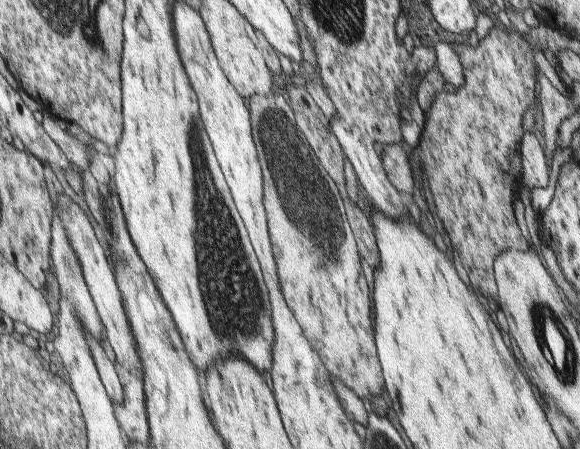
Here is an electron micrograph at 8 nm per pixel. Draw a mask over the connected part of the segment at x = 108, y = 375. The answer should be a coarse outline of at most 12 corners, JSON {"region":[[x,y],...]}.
{"region":[[87,331],[87,341],[101,379],[115,406],[125,401],[116,362],[99,339]]}

